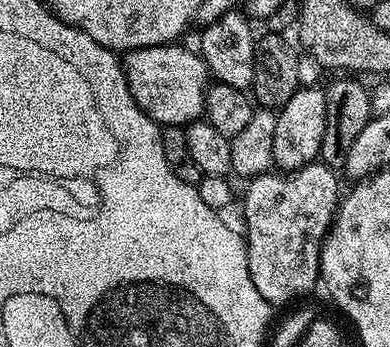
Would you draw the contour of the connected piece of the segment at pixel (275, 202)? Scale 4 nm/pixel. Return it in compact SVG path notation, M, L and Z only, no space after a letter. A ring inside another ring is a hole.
M315 162L287 171L285 174L278 170L264 172L247 183L250 185L246 188L246 201L242 204L242 212L246 215L244 239L248 254L248 270L252 274L256 290L260 290L260 298L264 298L271 306L286 304L293 296L302 296L305 292L313 290L314 283L319 283L322 241L334 223L334 214L340 203L338 176L339 173L335 169Z

